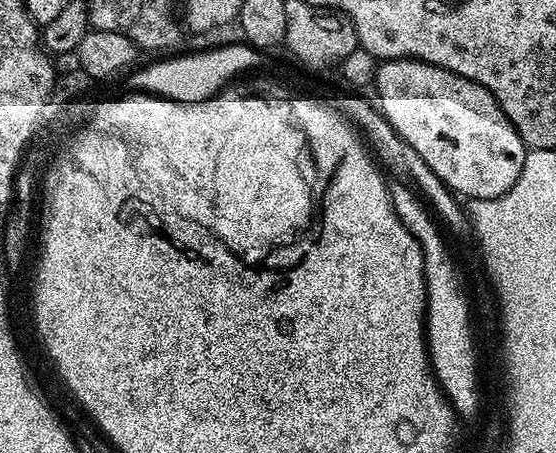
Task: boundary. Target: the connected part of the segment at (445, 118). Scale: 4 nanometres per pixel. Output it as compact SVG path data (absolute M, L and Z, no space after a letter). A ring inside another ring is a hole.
M414 59L384 60L376 68L373 85L379 88L377 105L388 123L425 159L433 174L453 194L463 199L497 199L497 195L505 195L517 183L529 150L505 111L501 111L497 99L485 87L448 69Z

